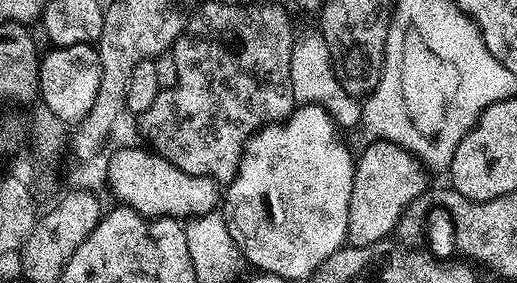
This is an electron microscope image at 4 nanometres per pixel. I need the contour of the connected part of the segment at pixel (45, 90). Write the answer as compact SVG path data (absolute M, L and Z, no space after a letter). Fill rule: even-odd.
M76 44L75 46L63 46L62 48L50 47L48 51L49 53L46 56L44 53L40 57L37 69L40 103L47 110L51 110L51 114L55 114L55 118L59 118L62 124L76 126L80 124L83 118L87 118L91 106L95 106L95 94L99 94L99 74L101 73L99 54L96 47L91 44Z

